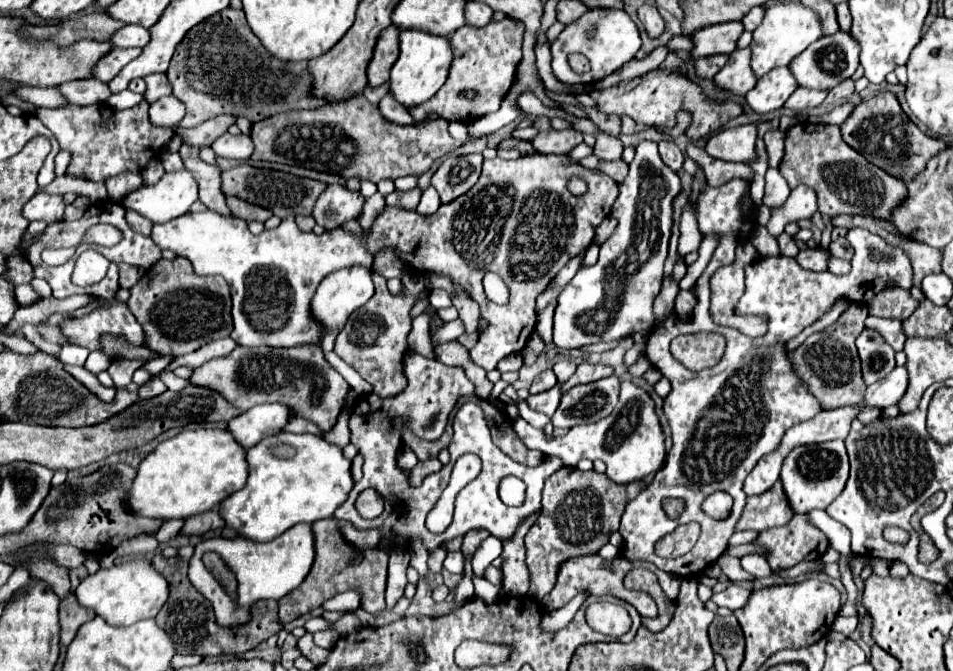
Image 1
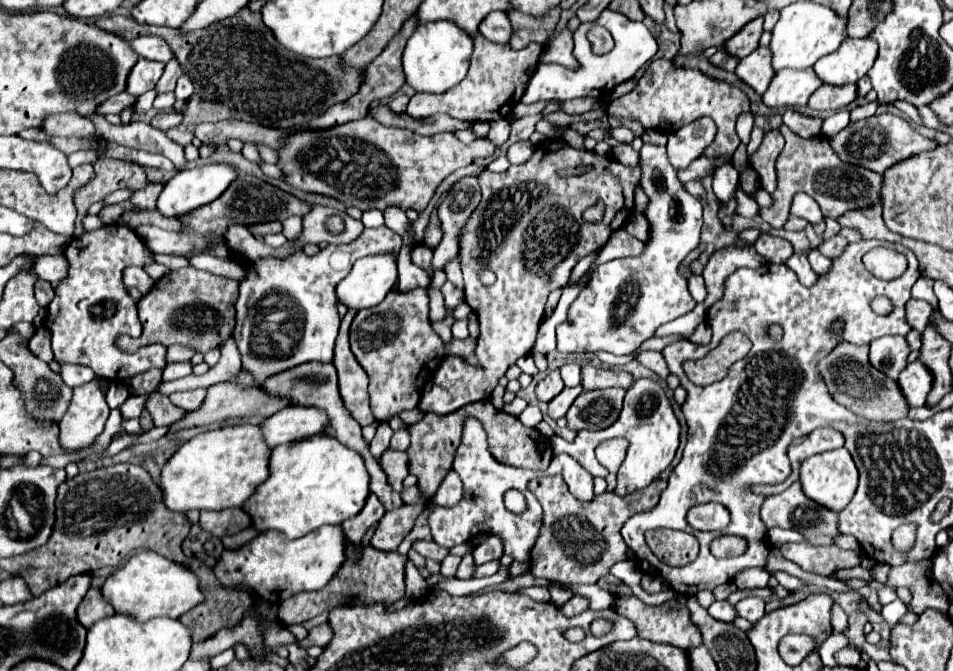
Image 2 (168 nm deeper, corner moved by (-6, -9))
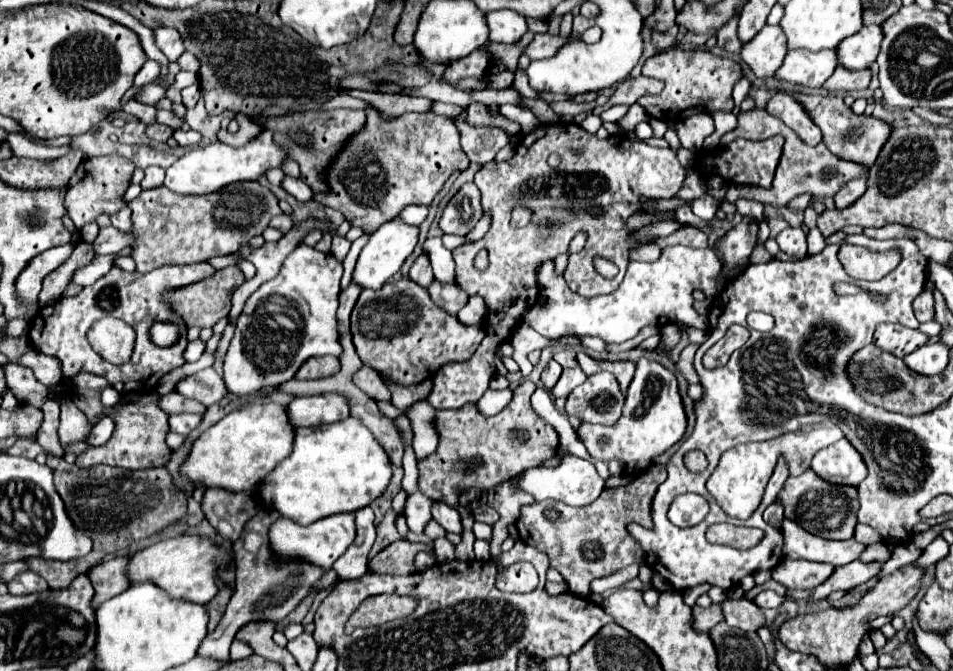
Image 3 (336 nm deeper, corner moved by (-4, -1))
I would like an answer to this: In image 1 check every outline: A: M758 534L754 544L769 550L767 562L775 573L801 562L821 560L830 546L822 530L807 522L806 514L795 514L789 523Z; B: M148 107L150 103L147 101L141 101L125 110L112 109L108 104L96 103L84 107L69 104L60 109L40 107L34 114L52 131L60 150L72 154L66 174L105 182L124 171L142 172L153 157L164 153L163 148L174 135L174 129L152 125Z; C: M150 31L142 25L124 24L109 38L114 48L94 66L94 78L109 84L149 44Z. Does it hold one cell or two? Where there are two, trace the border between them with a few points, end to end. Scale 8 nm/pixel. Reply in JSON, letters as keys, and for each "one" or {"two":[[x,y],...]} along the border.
{"A":"one","B":"one","C":{"two":[[114,48],[117,46],[141,48]]}}

